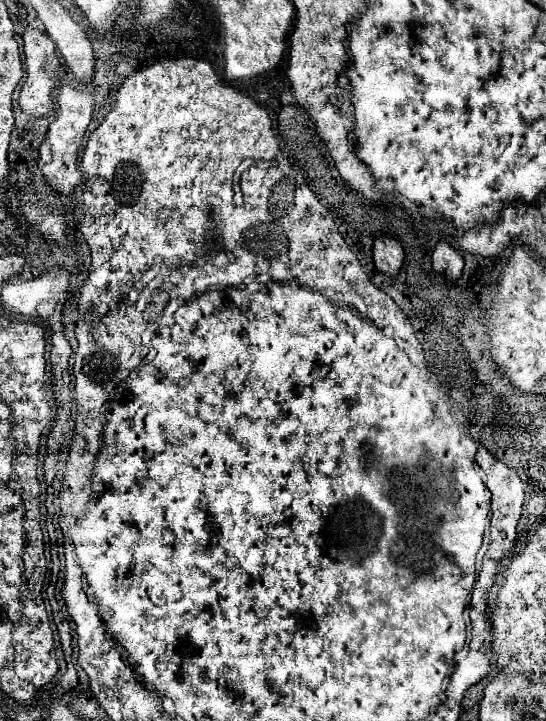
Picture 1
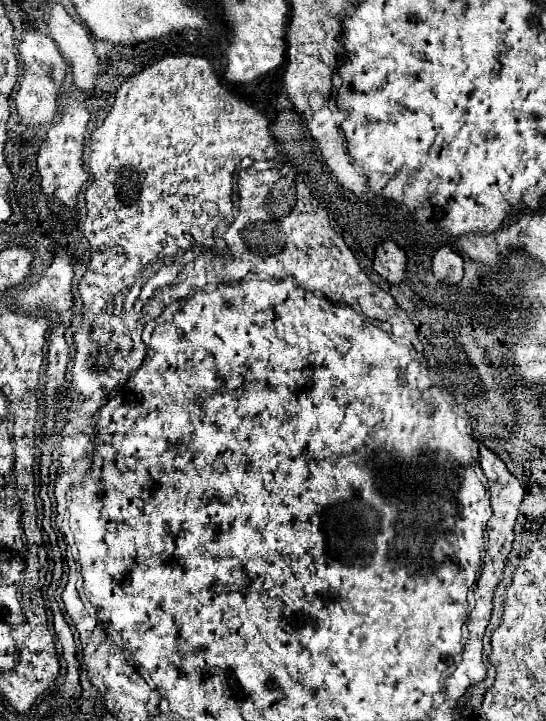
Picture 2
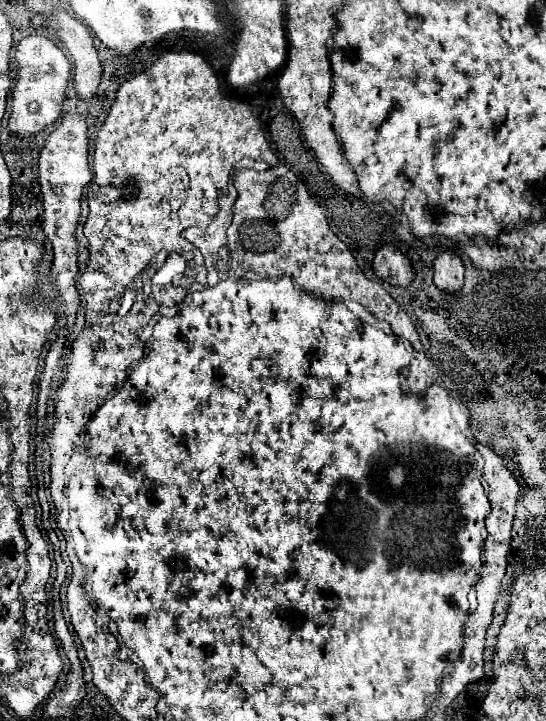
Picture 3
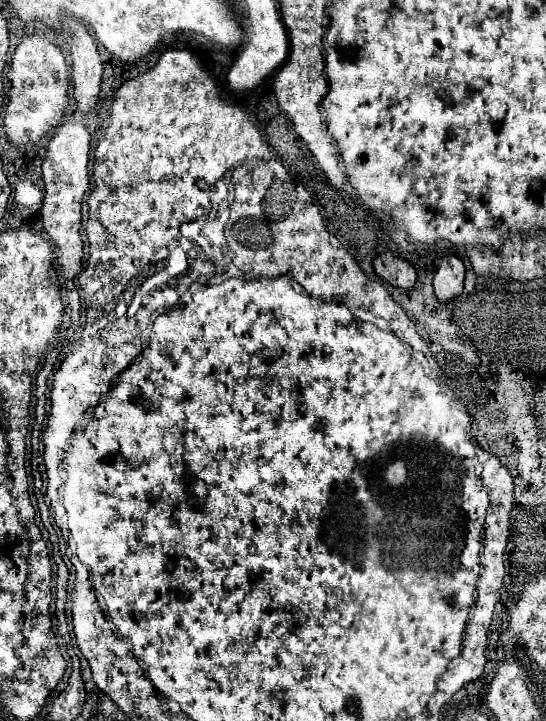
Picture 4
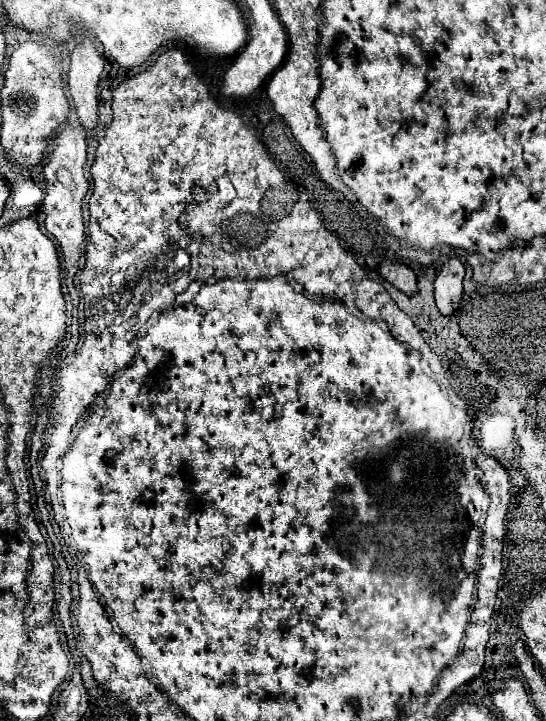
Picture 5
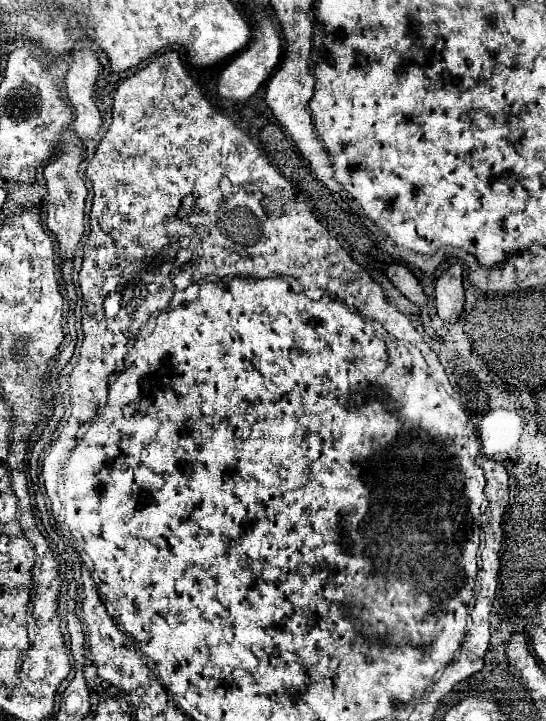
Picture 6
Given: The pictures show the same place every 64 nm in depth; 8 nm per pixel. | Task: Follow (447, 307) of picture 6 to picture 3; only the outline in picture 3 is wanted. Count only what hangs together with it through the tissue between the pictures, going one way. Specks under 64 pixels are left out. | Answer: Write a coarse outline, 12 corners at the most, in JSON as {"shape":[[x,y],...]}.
{"shape":[[452,252],[434,262],[434,284],[456,292],[464,284],[464,264]]}

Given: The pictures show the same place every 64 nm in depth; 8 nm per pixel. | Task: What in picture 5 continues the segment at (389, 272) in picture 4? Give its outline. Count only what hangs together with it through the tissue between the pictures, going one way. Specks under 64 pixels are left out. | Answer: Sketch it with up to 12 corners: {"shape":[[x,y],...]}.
{"shape":[[384,260],[380,274],[406,296],[418,292],[416,274],[406,264]]}

